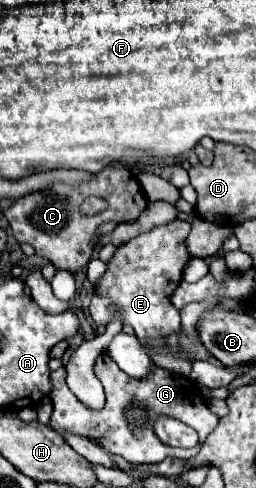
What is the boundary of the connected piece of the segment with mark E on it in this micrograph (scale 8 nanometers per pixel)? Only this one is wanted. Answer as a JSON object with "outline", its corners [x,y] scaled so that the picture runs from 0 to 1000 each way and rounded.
{"outline":[[[672,451],[664,459],[609,463],[570,480],[453,508],[445,529],[422,537],[414,561],[383,574],[352,619],[352,652],[375,668],[422,664],[438,652],[492,656],[547,697],[648,689],[703,676],[703,639],[672,627],[664,607],[711,574],[719,545],[742,533],[727,488],[742,455]]]}

